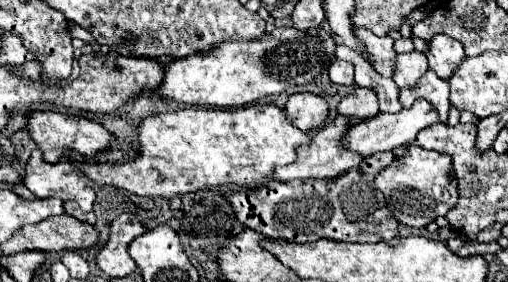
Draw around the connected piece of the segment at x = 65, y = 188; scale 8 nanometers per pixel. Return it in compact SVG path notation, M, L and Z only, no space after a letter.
M35 150L25 164L25 186L39 198L75 200L85 212L91 212L95 202L95 190L81 180L71 160L49 164L43 162L39 150Z

